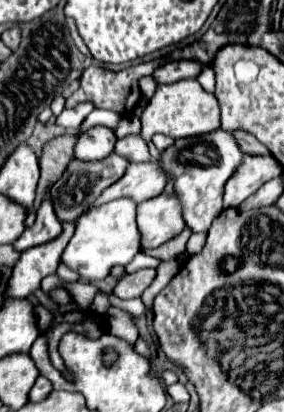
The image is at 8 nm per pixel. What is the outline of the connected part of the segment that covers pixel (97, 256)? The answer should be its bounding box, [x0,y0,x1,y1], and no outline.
[62,199,140,281]

